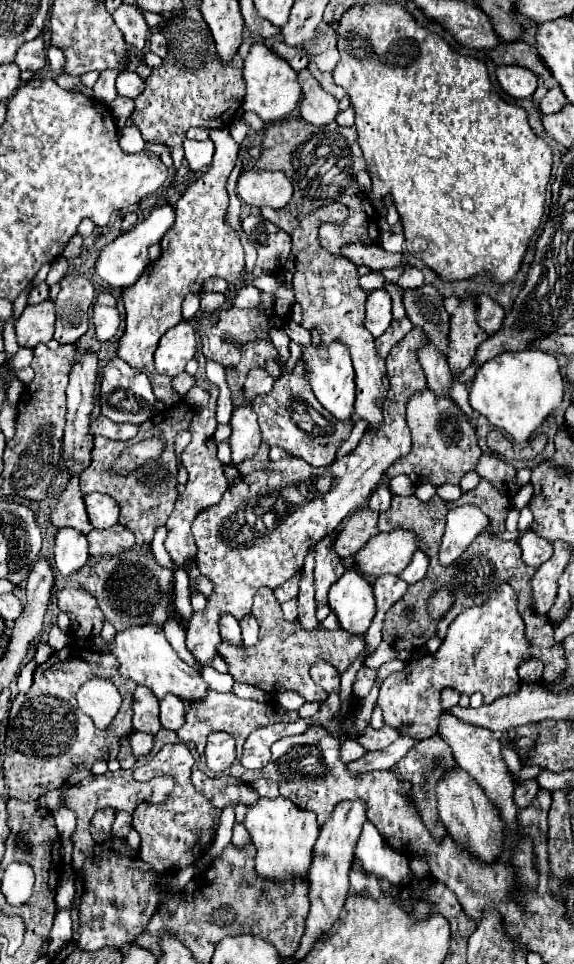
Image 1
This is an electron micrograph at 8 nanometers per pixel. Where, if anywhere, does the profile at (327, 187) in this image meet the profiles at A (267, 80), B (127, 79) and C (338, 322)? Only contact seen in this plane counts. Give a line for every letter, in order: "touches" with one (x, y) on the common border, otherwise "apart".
A: touches (279, 120)
B: apart
C: touches (313, 211)

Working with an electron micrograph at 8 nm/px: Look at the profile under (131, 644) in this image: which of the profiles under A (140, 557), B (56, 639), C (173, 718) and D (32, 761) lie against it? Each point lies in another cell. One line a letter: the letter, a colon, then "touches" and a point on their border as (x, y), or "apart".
A: touches (141, 624)
B: apart
C: touches (175, 695)
D: touches (117, 667)

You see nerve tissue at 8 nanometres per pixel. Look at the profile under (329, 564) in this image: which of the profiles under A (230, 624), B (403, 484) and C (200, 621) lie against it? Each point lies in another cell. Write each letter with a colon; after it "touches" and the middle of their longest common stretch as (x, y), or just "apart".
A: apart
B: apart
C: touches (324, 537)

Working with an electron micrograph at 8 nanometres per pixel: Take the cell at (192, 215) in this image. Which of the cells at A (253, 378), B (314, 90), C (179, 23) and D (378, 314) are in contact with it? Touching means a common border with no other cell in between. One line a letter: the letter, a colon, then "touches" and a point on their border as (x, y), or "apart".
A: apart
B: apart
C: touches (219, 127)
D: apart

